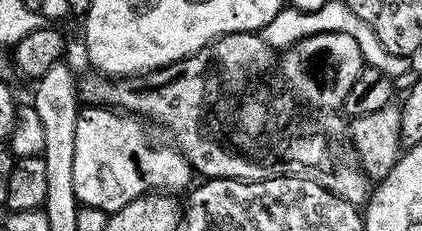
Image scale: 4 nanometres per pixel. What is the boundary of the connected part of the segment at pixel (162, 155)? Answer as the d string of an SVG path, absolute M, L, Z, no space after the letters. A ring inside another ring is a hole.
M85 106L80 109L75 126L75 194L82 205L95 206L112 214L127 206L127 202L154 190L161 194L177 194L180 188L190 187L189 179L194 179L195 173L185 161L185 155L178 152L172 143L153 144L144 126L138 117L120 110L104 106Z

